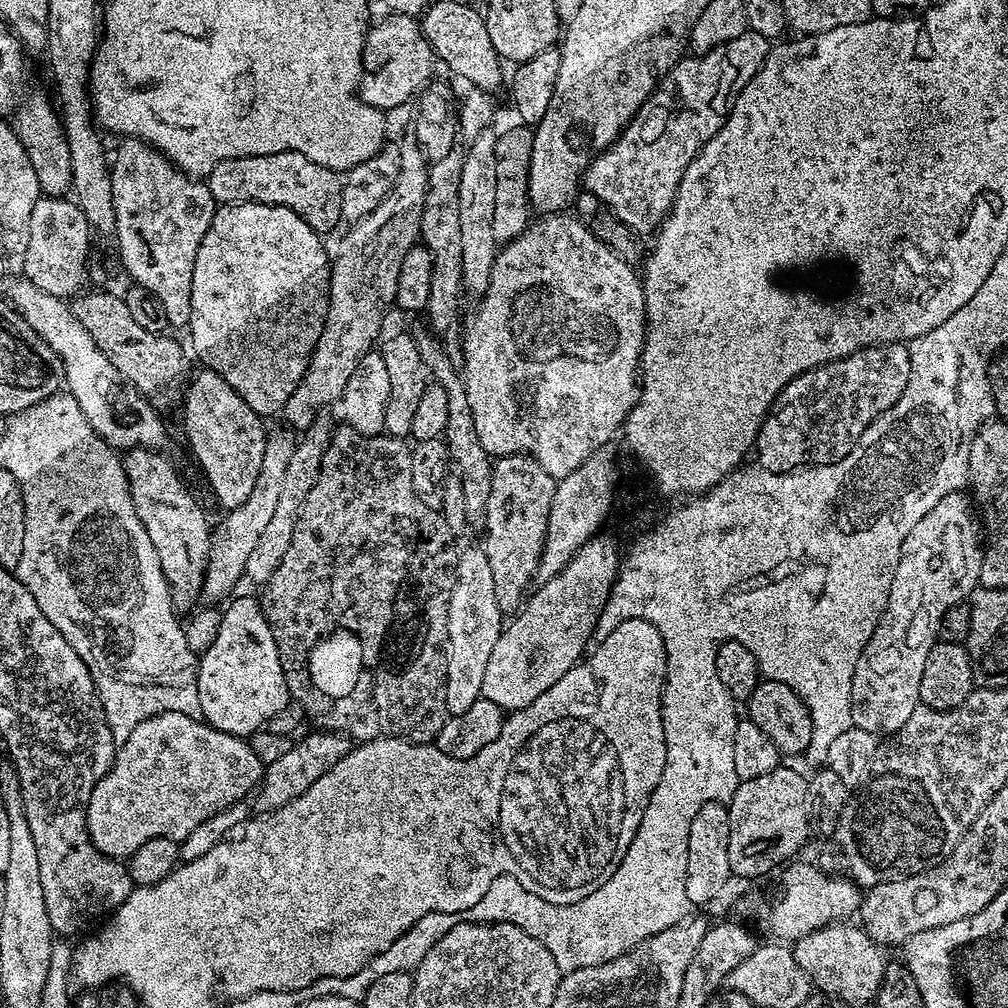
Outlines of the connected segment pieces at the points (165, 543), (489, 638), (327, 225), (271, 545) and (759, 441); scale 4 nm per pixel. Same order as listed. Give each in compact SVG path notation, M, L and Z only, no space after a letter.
M148 446L127 449L122 456L124 473L134 510L142 526L146 526L151 544L158 550L158 562L172 594L172 607L184 614L197 607L196 599L201 599L204 591L204 572L208 569L205 550L212 547L212 532L199 502L188 493L175 466L156 452L159 451Z
M479 547L468 548L463 553L459 553L455 566L456 582L452 586L450 594L450 602L448 603L448 669L446 670L446 710L449 717L461 716L466 714L466 710L470 710L470 706L474 706L476 700L481 699L480 691L482 690L482 677L486 675L486 662L490 662L490 654L494 650L494 642L498 642L502 631L502 613L498 606L498 598L494 598L494 578L490 574L490 562L486 558L486 554Z
M279 152L269 156L247 156L246 158L230 158L226 162L218 162L214 170L210 170L206 177L210 194L217 205L221 204L277 204L294 210L302 218L302 222L309 224L314 231L327 234L336 223L342 220L342 192L344 180L341 173L333 168L318 166L318 162L310 162L306 154L297 152Z
M324 414L316 417L311 425L299 437L298 443L293 447L290 454L290 466L286 466L286 478L282 478L282 490L278 494L278 503L274 510L266 530L262 530L261 536L258 537L258 543L255 544L254 550L250 550L250 558L244 567L244 576L252 579L257 586L267 584L268 579L278 570L278 562L286 555L286 550L290 550L290 538L294 538L294 526L300 513L302 502L306 494L310 494L314 482L319 477L320 459L324 453L324 447L328 445L328 437L334 431L333 425L328 425L328 420Z
M907 343L898 344L875 344L869 348L858 350L854 354L850 354L841 360L832 360L829 364L819 364L816 368L811 368L808 372L802 373L798 378L794 378L788 385L776 395L775 402L772 403L771 410L764 417L762 426L756 435L756 443L754 445L754 456L757 456L759 467L765 468L768 472L794 472L798 468L807 468L818 464L832 464L836 460L842 460L851 454L853 448L857 447L858 441L863 437L869 428L873 427L879 421L882 413L888 408L893 408L898 402L898 398L902 398L902 394L906 390L906 382L910 378L910 354L908 353Z

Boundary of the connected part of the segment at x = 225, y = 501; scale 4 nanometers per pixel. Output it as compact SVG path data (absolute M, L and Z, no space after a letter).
M200 370L193 375L186 386L186 395L182 401L184 408L184 432L188 435L188 444L212 487L218 503L224 510L231 510L242 506L246 498L250 498L250 490L254 490L254 482L258 482L258 470L262 470L262 458L264 457L264 442L266 439L265 421L236 391L218 375L217 372Z

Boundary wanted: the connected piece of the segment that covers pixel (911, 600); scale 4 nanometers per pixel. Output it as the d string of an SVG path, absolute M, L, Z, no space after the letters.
M963 491L951 492L904 540L884 613L858 658L858 666L854 666L852 723L855 727L891 734L906 726L910 714L921 707L922 670L926 670L926 658L938 643L942 614L950 606L967 601L980 584L980 567L984 561L982 532L977 517L971 516L973 505L964 495Z

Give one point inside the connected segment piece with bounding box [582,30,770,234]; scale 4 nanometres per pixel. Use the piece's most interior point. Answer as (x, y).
(637, 178)

